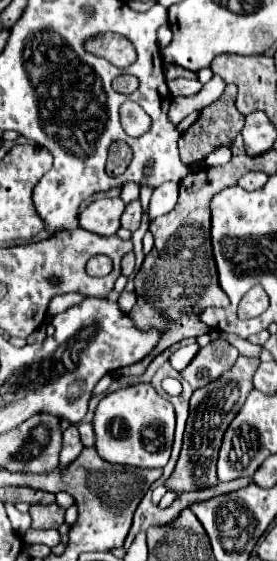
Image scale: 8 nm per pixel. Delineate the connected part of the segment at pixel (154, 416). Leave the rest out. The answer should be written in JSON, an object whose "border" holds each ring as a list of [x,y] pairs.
{"border":[[[137,383],[105,395],[93,417],[97,453],[109,461],[131,467],[165,467],[171,455],[175,433],[175,411],[169,399],[161,397],[151,383]]]}

